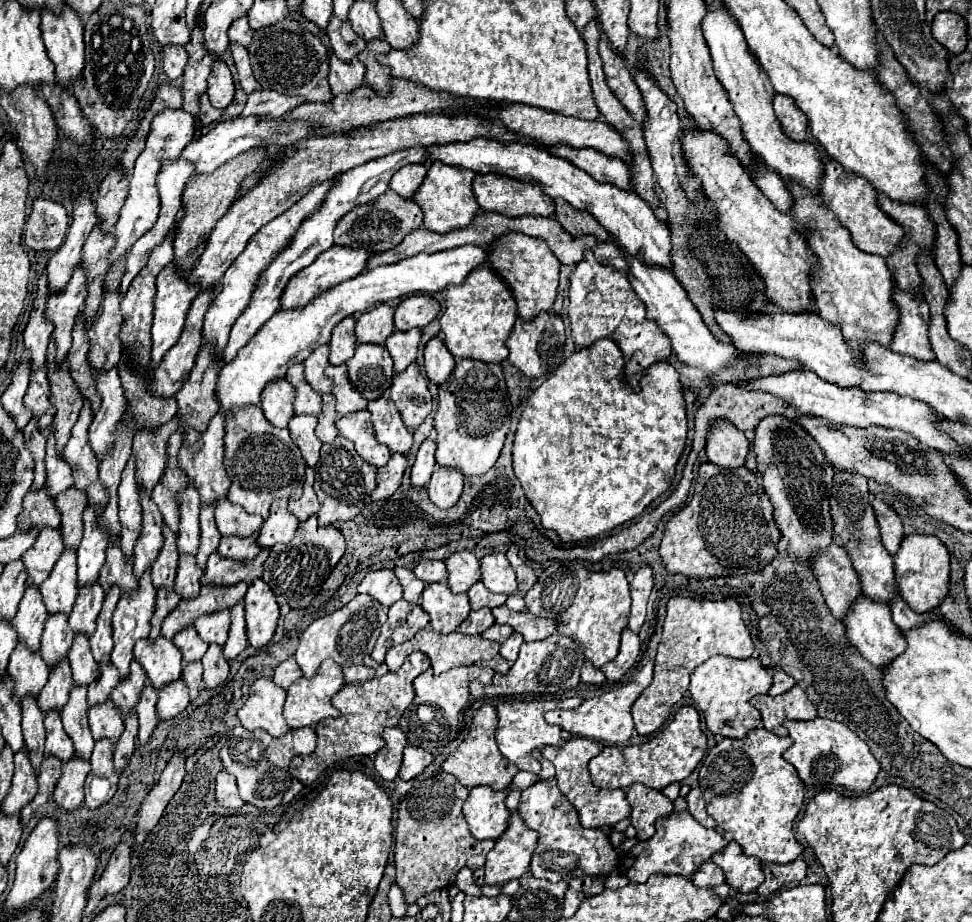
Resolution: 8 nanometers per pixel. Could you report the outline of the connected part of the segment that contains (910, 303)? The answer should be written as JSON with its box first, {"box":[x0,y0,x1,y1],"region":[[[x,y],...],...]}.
{"box":[890,286,934,362],"region":[[[894,286],[892,302],[896,304],[900,318],[890,348],[898,354],[912,354],[924,362],[934,360],[928,342],[928,304],[924,298],[916,292],[900,290]]]}

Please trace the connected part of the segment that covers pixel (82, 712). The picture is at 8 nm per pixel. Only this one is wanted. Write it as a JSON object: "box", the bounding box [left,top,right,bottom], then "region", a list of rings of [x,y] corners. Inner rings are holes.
{"box":[62,686,94,760],"region":[[[72,686],[70,698],[62,708],[62,724],[66,734],[72,738],[76,754],[80,758],[90,760],[90,752],[94,748],[94,738],[88,728],[88,700],[86,700],[86,686]]]}

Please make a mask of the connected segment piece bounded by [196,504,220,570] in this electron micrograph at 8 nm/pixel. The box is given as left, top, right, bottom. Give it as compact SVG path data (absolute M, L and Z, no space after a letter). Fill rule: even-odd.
M202 504L200 510L200 546L196 554L198 566L204 570L204 562L208 560L208 554L216 552L216 546L220 544L220 532L214 522L214 506Z

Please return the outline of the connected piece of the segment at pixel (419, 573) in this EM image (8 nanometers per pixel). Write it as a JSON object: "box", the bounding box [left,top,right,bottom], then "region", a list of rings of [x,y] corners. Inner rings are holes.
{"box":[414,560,448,584],"region":[[[424,560],[414,568],[414,574],[416,574],[416,578],[420,578],[426,584],[446,582],[446,576],[448,576],[442,560]]]}

